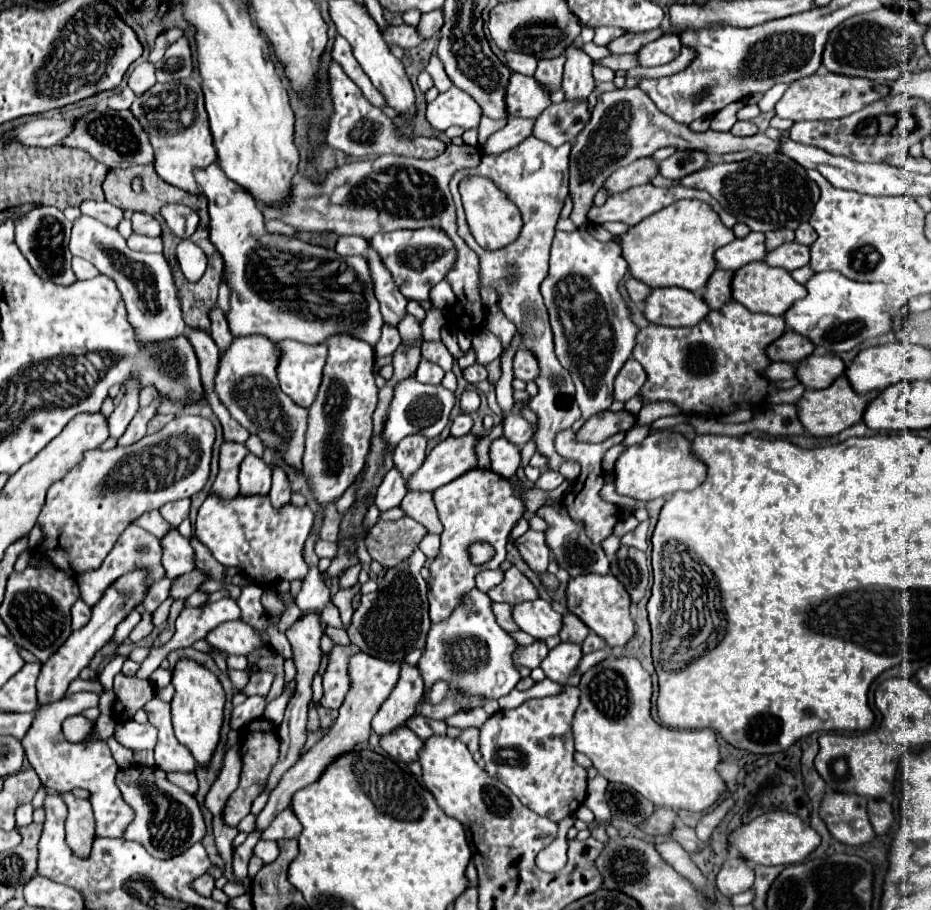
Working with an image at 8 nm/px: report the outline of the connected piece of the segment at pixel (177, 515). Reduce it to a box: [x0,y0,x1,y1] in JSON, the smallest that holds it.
[160,500,190,524]

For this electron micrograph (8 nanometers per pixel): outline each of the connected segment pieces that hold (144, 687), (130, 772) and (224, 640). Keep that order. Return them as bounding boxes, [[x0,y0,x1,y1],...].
[[114,674,154,720],[116,766,206,860],[206,620,260,654]]

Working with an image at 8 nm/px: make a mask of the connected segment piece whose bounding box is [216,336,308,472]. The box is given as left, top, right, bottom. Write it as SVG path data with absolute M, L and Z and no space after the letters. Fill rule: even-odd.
M264 336L234 338L234 344L220 358L220 370L216 374L216 392L220 400L226 404L226 408L230 410L230 414L250 434L256 434L266 448L274 452L282 452L282 462L300 472L308 410L296 406L280 390L276 378L278 362L280 362L278 342Z

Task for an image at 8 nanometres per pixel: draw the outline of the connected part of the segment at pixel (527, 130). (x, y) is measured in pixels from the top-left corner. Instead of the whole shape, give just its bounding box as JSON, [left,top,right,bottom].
[482,118,536,154]

